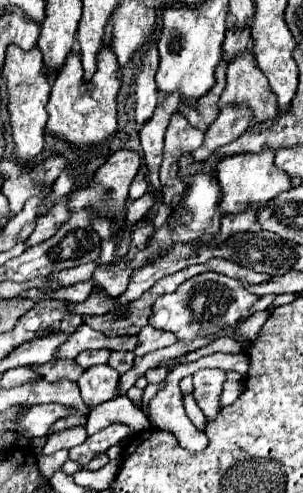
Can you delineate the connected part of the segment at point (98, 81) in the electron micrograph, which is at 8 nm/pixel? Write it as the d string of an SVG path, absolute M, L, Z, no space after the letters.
M104 45L102 51L98 53L98 69L94 77L84 83L82 75L84 71L80 65L80 57L70 53L66 59L66 65L60 69L56 79L52 81L50 101L46 107L50 119L44 127L44 135L52 135L62 141L68 141L74 147L98 145L116 131L116 95L118 95L120 83L118 83L118 65L108 45Z

